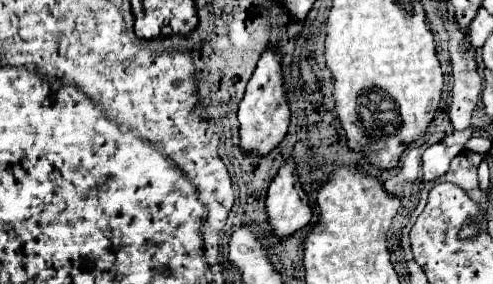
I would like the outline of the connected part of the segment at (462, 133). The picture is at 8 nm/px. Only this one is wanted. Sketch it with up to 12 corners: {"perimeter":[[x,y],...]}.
{"perimeter":[[471,128],[445,134],[443,142],[465,146],[473,134]]}

